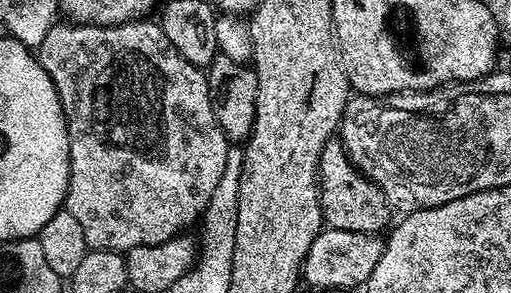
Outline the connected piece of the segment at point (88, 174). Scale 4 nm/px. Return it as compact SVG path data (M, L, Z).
M136 19L120 25L76 25L74 23L56 23L41 39L37 46L37 56L41 67L53 79L53 87L61 99L61 107L65 115L65 123L69 131L69 187L65 207L77 223L81 223L81 231L85 231L88 250L114 249L116 253L126 254L128 249L165 243L169 239L180 236L191 224L202 218L203 211L216 190L218 180L225 169L225 159L229 142L217 119L213 115L213 103L209 99L206 72L200 66L189 63L169 43L165 31L151 19Z

